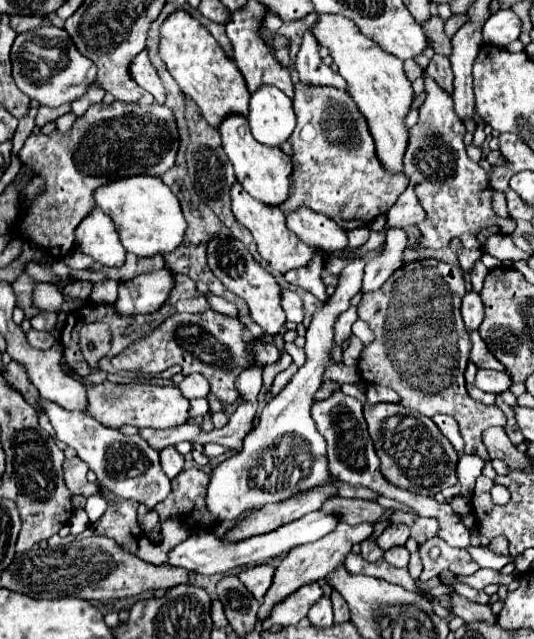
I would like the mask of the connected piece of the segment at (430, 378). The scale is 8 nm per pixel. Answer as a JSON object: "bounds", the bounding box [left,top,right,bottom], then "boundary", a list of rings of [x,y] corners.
{"bounds":[357,259,507,461],"boundary":[[[437,259],[413,263],[407,267],[397,269],[397,289],[381,287],[379,291],[363,295],[361,303],[357,305],[357,315],[363,319],[369,329],[375,333],[375,341],[367,345],[359,359],[359,371],[361,379],[369,385],[383,385],[391,387],[401,395],[401,405],[419,411],[421,415],[433,417],[437,413],[447,413],[457,419],[461,437],[465,441],[463,453],[477,455],[483,461],[491,461],[487,455],[487,449],[483,445],[483,431],[499,425],[505,427],[507,419],[505,413],[497,405],[483,405],[469,397],[465,389],[465,369],[469,363],[469,351],[471,351],[471,339],[465,331],[463,319],[461,319],[461,297],[465,295],[465,283],[461,269],[449,263],[441,263]]]}

